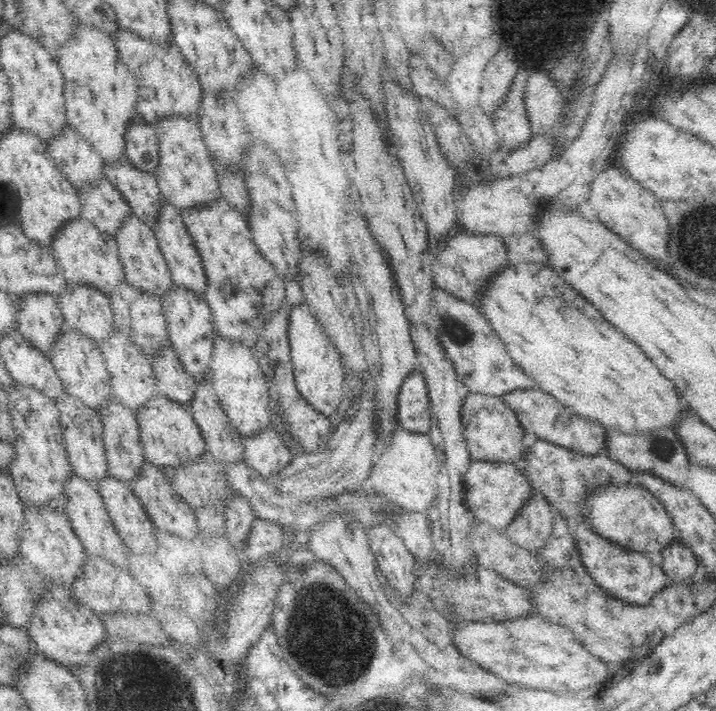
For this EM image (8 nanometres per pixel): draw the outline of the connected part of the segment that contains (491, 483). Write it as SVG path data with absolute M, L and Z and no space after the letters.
M473 461L466 474L462 476L464 504L476 515L479 522L488 523L494 528L506 531L517 515L518 510L530 500L535 490L526 479L524 471L515 463L487 463Z

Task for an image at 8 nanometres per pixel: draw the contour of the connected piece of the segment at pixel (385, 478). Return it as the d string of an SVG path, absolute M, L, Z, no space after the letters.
M399 427L390 438L390 444L379 449L370 472L368 487L372 491L386 495L390 502L397 503L400 508L409 501L410 510L426 514L439 493L437 476L440 467L441 461L437 448L432 444L428 433L412 433Z

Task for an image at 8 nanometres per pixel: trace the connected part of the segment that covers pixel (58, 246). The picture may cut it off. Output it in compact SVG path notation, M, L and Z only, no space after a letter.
M82 217L56 232L50 247L71 288L80 289L85 286L109 296L123 281L126 282L126 273L118 256L119 246L114 235L98 230Z

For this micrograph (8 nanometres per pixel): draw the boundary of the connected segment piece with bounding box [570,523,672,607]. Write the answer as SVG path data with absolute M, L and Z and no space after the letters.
M579 523L574 527L570 527L570 530L574 535L576 547L580 551L580 558L587 572L594 579L594 582L602 587L602 590L615 596L616 599L622 600L626 604L649 607L656 593L662 592L663 588L672 585L663 573L656 557L626 550L616 543L611 543L602 535L596 535L596 531L592 531L584 524Z

